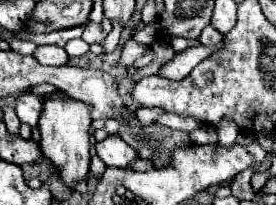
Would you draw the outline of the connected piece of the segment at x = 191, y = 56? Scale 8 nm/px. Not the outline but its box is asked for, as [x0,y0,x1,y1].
[158,40,224,80]

